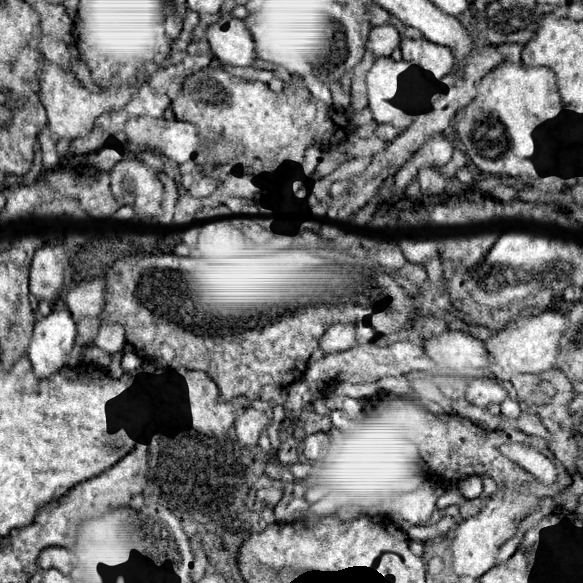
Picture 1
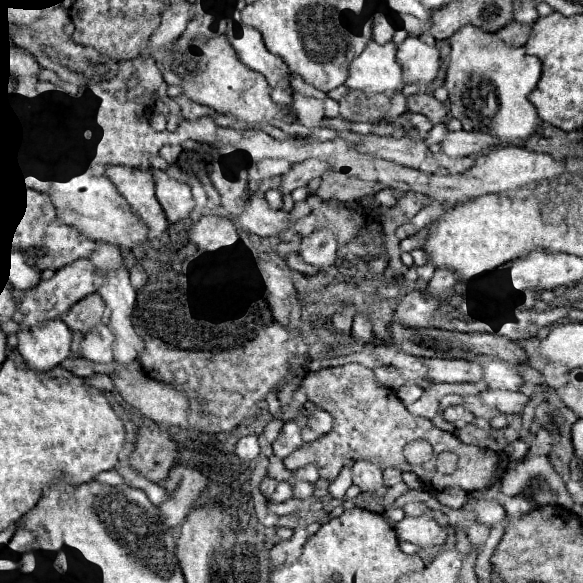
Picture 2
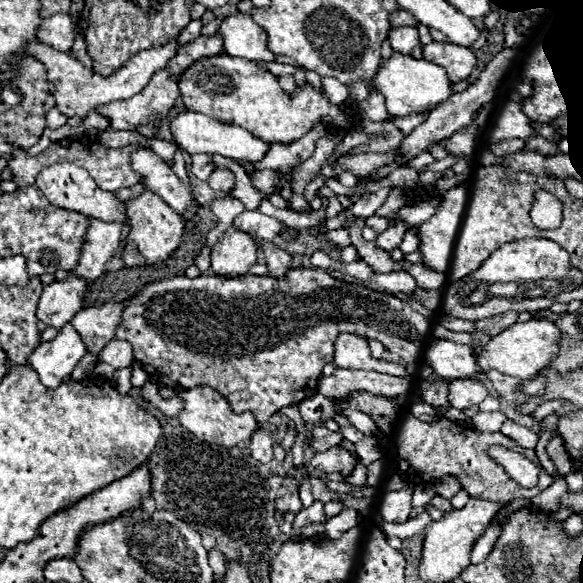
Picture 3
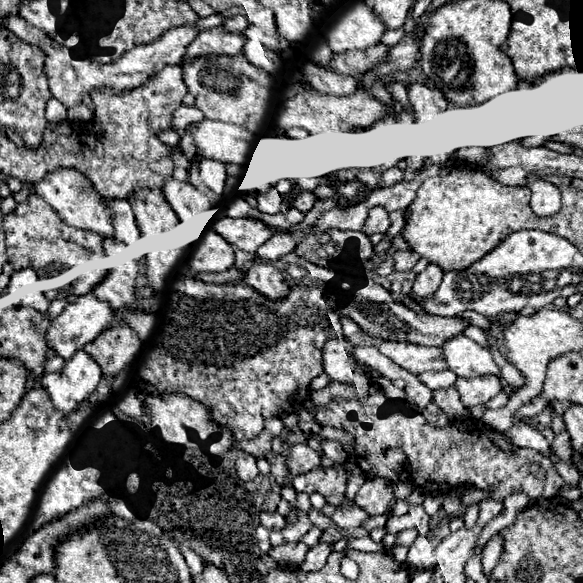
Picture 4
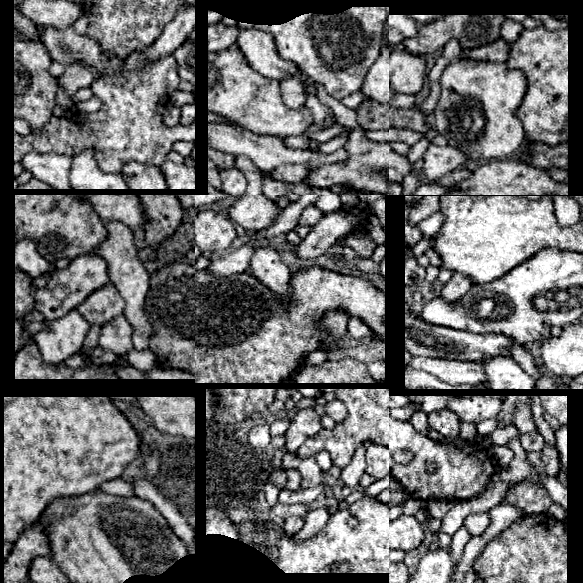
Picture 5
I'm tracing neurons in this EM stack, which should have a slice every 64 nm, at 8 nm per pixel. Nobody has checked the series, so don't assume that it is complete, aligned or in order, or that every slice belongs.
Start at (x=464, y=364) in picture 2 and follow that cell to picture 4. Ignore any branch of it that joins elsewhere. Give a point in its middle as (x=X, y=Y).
(x=417, y=359)

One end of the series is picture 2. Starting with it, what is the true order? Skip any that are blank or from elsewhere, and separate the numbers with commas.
2, 5, 4, 3, 1

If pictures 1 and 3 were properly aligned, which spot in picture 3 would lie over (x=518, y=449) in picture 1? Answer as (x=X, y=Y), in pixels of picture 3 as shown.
(x=496, y=448)

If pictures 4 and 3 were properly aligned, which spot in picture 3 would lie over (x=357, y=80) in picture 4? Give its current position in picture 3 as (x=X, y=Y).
(x=406, y=131)

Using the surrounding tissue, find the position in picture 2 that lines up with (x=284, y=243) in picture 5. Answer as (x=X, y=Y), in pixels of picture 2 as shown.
(x=288, y=249)

